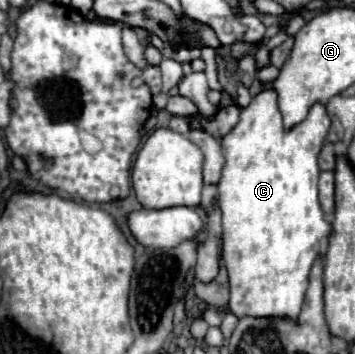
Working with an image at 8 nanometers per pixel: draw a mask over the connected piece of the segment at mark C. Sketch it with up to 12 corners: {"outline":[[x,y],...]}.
{"outline":[[262,89],[222,137],[236,317],[296,323],[332,225],[324,105]]}

